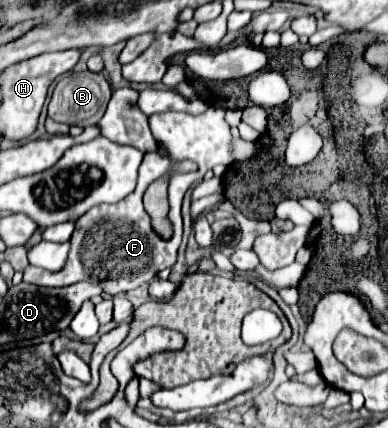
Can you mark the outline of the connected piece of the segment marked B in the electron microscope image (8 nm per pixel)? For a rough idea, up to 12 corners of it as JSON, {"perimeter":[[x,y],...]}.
{"perimeter":[[101,73],[63,77],[49,117],[95,125],[111,87]]}

